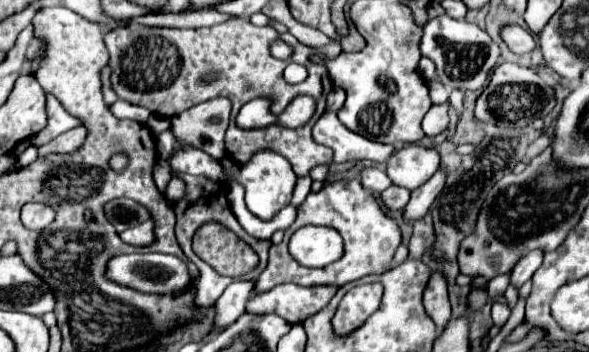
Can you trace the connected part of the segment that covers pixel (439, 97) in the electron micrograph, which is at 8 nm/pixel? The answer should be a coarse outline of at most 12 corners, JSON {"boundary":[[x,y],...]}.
{"boundary":[[436,79],[428,81],[434,105],[448,101],[448,89]]}

